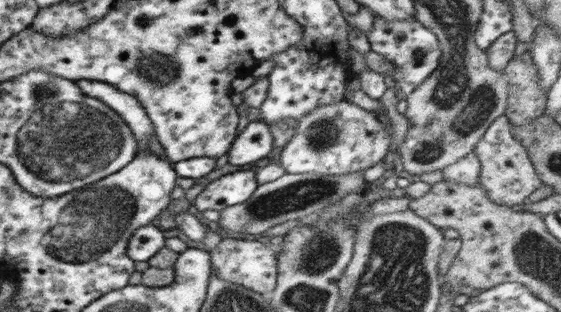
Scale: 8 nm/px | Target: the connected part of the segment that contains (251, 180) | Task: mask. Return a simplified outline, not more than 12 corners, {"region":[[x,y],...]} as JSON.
{"region":[[247,168],[213,180],[196,196],[199,211],[221,211],[253,195]]}

